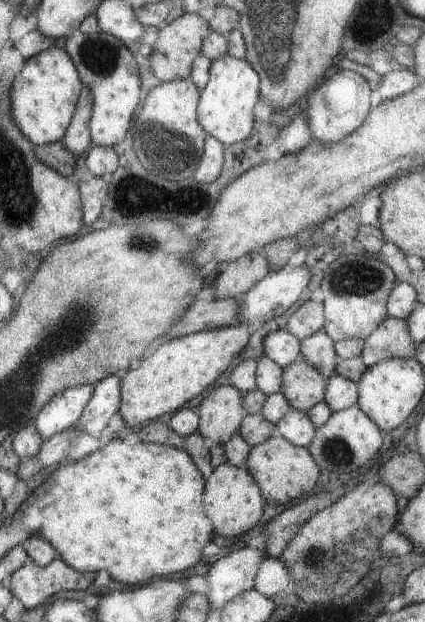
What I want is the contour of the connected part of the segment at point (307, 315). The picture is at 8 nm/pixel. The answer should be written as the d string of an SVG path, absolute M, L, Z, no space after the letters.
M309 299L291 310L282 328L300 340L321 329L322 325L322 305Z

